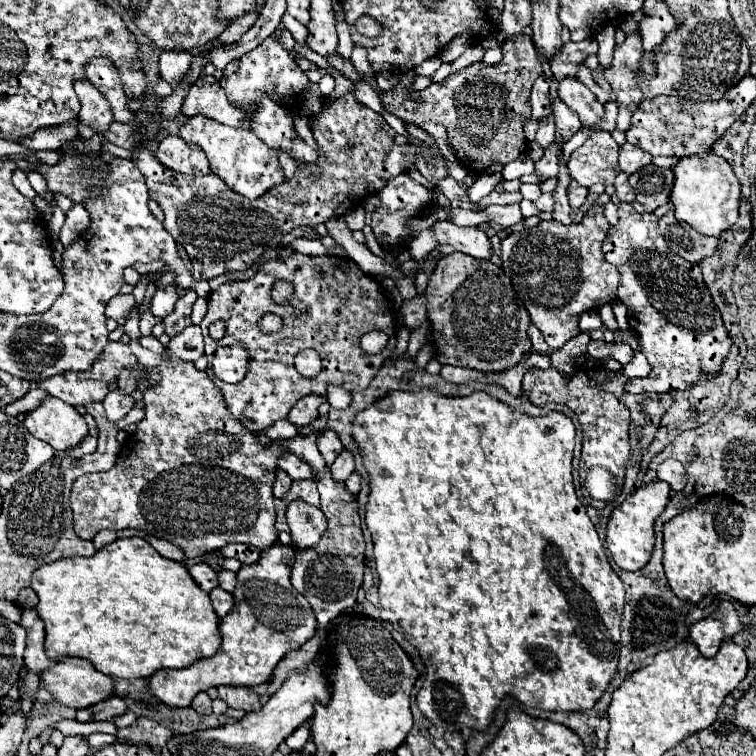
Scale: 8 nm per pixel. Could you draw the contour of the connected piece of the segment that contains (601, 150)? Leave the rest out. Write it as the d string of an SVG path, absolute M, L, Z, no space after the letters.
M608 131L592 133L582 147L578 147L568 161L570 177L582 187L594 183L612 185L618 169L618 143Z

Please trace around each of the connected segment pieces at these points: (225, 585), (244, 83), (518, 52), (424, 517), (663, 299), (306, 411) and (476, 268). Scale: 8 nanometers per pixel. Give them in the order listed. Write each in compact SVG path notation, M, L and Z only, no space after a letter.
M220 569L220 587L224 591L234 591L236 587L236 573L234 571L226 571L226 569Z
M264 39L256 49L252 49L246 55L242 55L238 71L228 75L228 77L224 77L220 83L222 83L226 95L228 95L228 99L232 103L238 103L238 105L248 109L248 105L256 103L256 99L262 93L268 93L274 101L278 101L282 105L288 99L298 99L302 87L308 83L308 77L298 67L298 63L294 61L294 55L290 55L278 41Z
M514 35L500 47L504 55L500 63L472 63L452 73L442 83L432 83L430 87L422 89L420 101L412 97L412 83L416 75L412 71L404 73L398 85L382 93L384 109L404 123L414 123L418 127L428 121L444 125L458 163L474 175L488 171L496 163L506 165L516 161L528 151L528 139L524 137L522 125L530 117L530 91L536 77L542 75L542 65L530 35Z
M422 389L422 391L388 391L384 397L380 397L378 401L374 401L372 405L368 405L366 409L362 409L354 421L352 421L352 437L360 449L360 455L364 459L364 467L368 471L370 477L370 495L368 495L368 503L366 503L366 527L372 533L372 541L374 541L374 561L376 561L376 571L380 577L380 605L382 605L382 613L380 619L388 619L392 623L398 623L402 627L402 631L406 633L406 637L416 645L416 649L422 655L422 661L426 665L426 679L416 695L416 703L420 707L420 711L434 723L444 727L444 731L460 731L464 725L470 729L486 729L486 725L492 719L494 709L498 707L498 701L504 695L514 695L518 701L522 701L524 705L530 707L538 707L538 709L546 709L546 711L584 711L594 707L594 703L602 697L604 689L608 687L610 679L616 673L618 667L618 651L620 651L620 615L622 615L622 605L624 605L624 585L620 581L620 577L616 575L616 571L610 567L610 561L606 557L606 551L602 547L602 541L586 513L586 507L578 501L576 491L574 491L574 483L572 483L572 451L574 451L574 423L570 417L566 417L560 411L548 411L546 415L526 415L518 409L512 409L510 405L506 405L504 401L494 399L492 395L484 393L484 391L474 391L466 397L448 397L438 393L436 389Z
M618 203L618 223L608 229L602 253L606 261L618 267L622 279L618 287L618 299L628 309L628 323L638 333L640 349L646 355L652 371L644 381L626 381L626 391L630 393L664 393L672 389L690 387L702 373L718 373L722 361L728 355L732 339L726 335L726 327L712 303L712 297L704 285L700 267L674 255L658 231L658 217L654 213L638 213L632 203Z
M310 393L310 395L306 395L306 397L302 397L302 399L296 401L296 405L294 405L294 407L290 409L290 413L288 413L288 419L290 419L294 425L298 425L298 427L310 425L310 423L318 417L318 407L320 407L324 401L326 401L324 395Z
M462 253L442 257L426 287L426 297L428 319L432 321L434 353L442 365L460 365L484 373L506 371L530 353L530 315L524 303L518 301L502 267L492 261L474 259Z

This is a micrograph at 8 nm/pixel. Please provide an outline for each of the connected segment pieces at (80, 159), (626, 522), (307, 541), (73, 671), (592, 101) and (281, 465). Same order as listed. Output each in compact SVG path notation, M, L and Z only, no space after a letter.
M76 135L74 139L66 141L56 153L60 155L60 161L56 165L46 165L46 163L34 163L32 169L38 171L46 181L48 181L48 187L50 191L56 191L56 193L62 193L66 197L70 197L74 203L86 203L88 199L96 197L102 193L102 187L104 187L104 181L108 179L108 171L110 167L102 161L100 153L96 151L76 151L74 147L84 147L86 145L86 139Z
M652 481L644 487L638 487L630 493L610 515L606 527L606 543L612 553L614 563L626 571L638 571L642 565L648 563L652 547L654 547L654 521L666 509L670 499L670 485L664 481Z
M302 501L288 505L286 521L290 527L292 545L298 553L314 547L322 539L326 527L328 527L324 513Z
M62 657L58 661L54 661L52 667L48 667L46 671L42 671L42 687L46 691L50 691L50 695L72 709L84 709L90 707L106 697L110 697L114 693L114 685L112 685L112 677L100 673L90 661L82 659L82 657Z
M566 77L558 85L558 97L570 105L572 111L578 113L582 125L592 127L596 121L602 119L604 107L598 103L594 93L576 77Z
M284 451L282 457L278 459L278 469L286 471L292 479L310 479L312 477L312 469L308 467L308 463L304 463L298 455Z

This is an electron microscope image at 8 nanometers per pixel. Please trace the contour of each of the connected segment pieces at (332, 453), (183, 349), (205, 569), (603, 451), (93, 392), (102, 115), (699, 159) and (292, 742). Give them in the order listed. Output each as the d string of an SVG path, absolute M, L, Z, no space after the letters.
M326 429L318 435L318 449L322 453L322 457L326 459L326 465L332 465L334 459L344 451L338 435L334 435L334 431Z
M188 325L184 331L174 335L166 345L168 357L196 361L202 353L204 353L204 341L202 341L202 331L198 325Z
M196 563L190 567L190 575L194 577L194 581L208 593L214 587L218 587L218 571L208 565L208 563Z
M554 367L528 369L522 379L522 391L536 405L544 405L548 401L560 401L560 403L568 405L578 415L578 421L580 421L580 427L584 433L580 473L586 473L590 467L602 467L614 475L618 487L622 485L624 463L630 453L630 443L628 443L630 411L624 403L620 403L612 393L598 389L596 381L592 381L586 371L578 371L570 377L565 377Z
M108 341L106 349L100 353L100 357L94 361L92 369L88 371L64 371L60 375L52 375L38 381L38 387L42 387L48 395L54 395L62 399L68 405L86 405L92 401L102 401L108 393L108 385L118 379L122 369L132 369L136 365L136 355L132 353L128 343L122 341Z
M86 79L74 81L74 91L82 103L78 117L86 125L92 125L100 133L104 133L106 127L110 127L110 123L114 121L112 111L110 111L110 103L106 103L106 99L102 99L102 95L98 95L98 89Z
M712 151L702 155L680 157L672 167L674 171L674 187L670 193L670 201L674 203L674 215L678 221L688 223L704 235L718 237L722 231L730 229L738 219L738 203L740 203L740 183L726 163L726 159L714 155Z
M300 725L284 743L290 747L290 749L294 749L294 751L298 751L304 743L306 743L306 739L310 737L310 727L308 725Z

